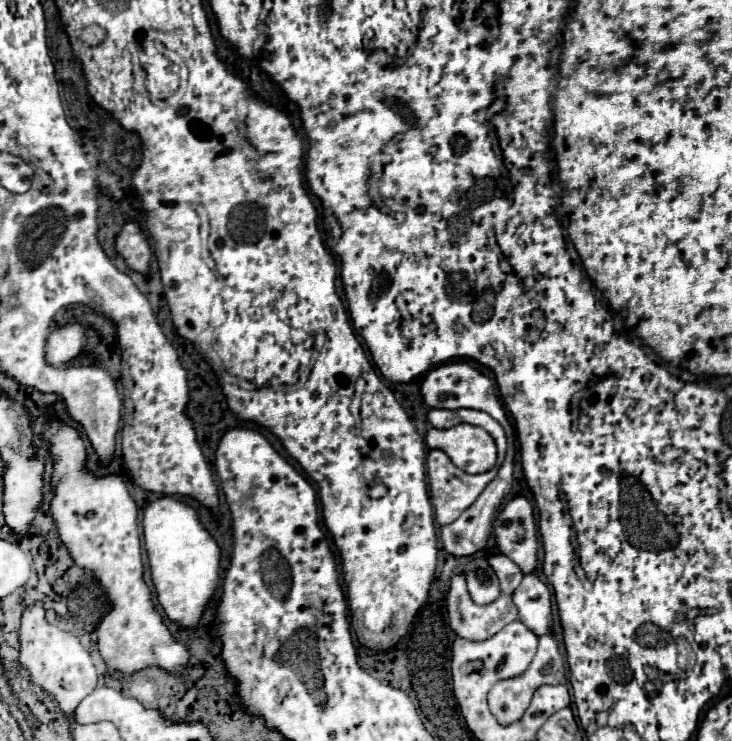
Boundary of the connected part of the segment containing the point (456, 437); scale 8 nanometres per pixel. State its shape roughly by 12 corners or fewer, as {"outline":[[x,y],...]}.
{"outline":[[460,423],[428,429],[428,449],[468,471],[496,463],[488,431]]}

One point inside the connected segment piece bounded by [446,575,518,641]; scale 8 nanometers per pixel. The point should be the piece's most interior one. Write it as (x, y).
(473, 622)

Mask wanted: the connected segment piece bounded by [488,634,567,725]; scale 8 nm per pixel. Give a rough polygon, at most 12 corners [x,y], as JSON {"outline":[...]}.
{"outline":[[553,634],[524,673],[498,681],[488,707],[498,723],[522,717],[541,683],[566,683]]}

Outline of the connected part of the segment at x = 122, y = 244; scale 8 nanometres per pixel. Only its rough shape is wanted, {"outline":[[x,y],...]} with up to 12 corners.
{"outline":[[128,221],[116,239],[126,265],[148,273],[150,245],[136,221]]}

